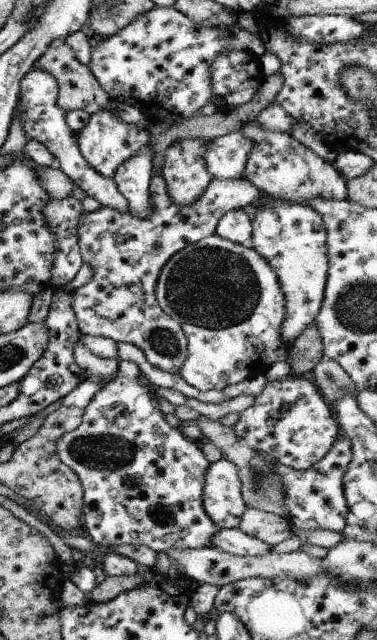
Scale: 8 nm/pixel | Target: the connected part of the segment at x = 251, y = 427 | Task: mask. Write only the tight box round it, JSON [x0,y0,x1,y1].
[232,375,340,471]

